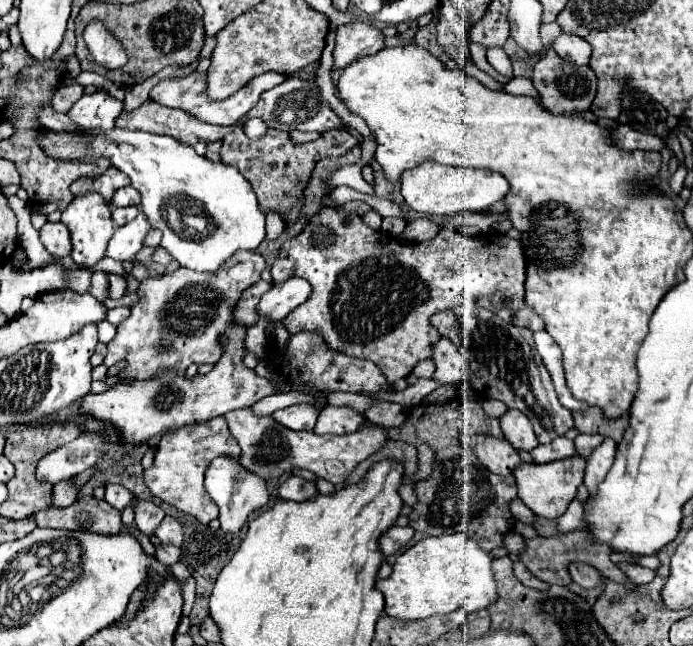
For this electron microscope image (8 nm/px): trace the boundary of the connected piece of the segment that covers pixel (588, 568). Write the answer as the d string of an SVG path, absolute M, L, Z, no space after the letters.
M572 563L570 575L572 575L572 581L584 589L594 589L594 587L602 585L600 573L592 565L586 565L586 563Z

